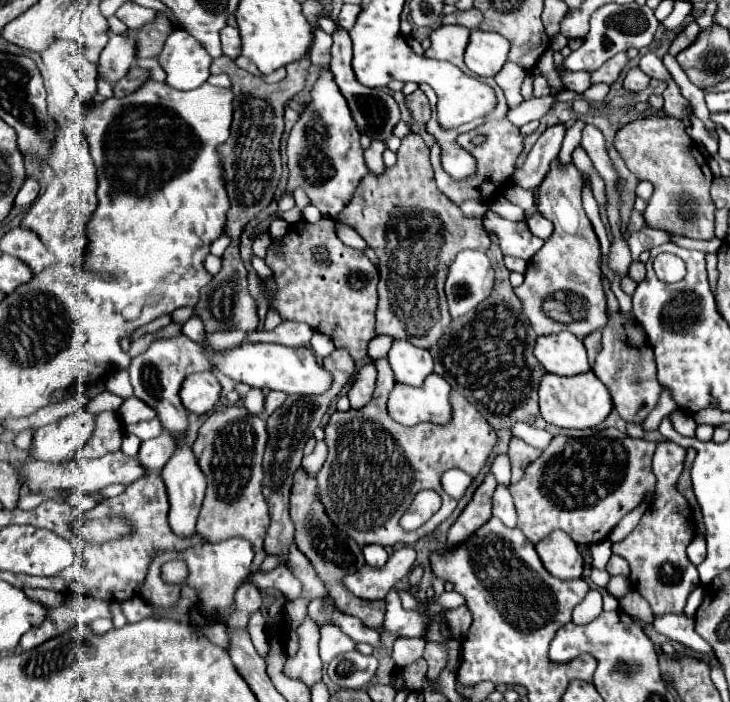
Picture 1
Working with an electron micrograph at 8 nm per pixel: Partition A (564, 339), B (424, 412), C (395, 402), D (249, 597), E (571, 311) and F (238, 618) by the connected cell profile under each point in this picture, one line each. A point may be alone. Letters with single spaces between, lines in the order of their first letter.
A
B C
D F
E

